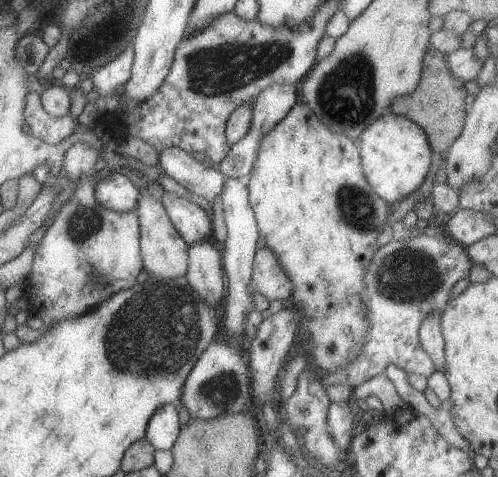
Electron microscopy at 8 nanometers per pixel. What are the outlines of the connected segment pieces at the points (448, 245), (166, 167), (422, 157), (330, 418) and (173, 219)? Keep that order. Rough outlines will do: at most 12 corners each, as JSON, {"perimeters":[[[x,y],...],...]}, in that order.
{"perimeters":[[[418,234],[378,247],[361,302],[371,338],[324,386],[353,390],[387,364],[436,372],[419,343],[468,278],[466,248]],[[179,148],[158,154],[164,174],[210,201],[223,176]],[[389,111],[356,143],[363,177],[392,207],[418,190],[432,151]],[[331,402],[329,436],[337,450],[347,450],[355,406]],[[165,191],[159,201],[187,245],[211,239],[199,206]]]}

